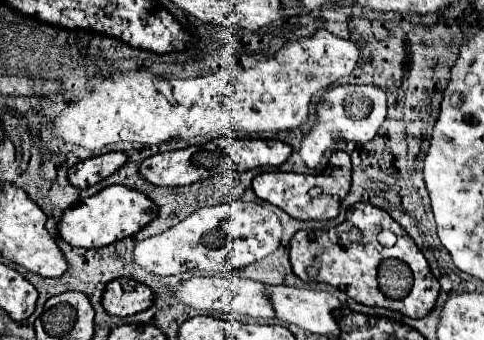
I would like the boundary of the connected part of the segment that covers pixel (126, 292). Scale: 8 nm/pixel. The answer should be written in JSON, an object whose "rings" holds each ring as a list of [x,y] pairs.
{"rings":[[[122,277],[108,283],[102,301],[110,315],[126,317],[126,315],[134,315],[152,307],[154,293],[148,285],[130,277]]]}

